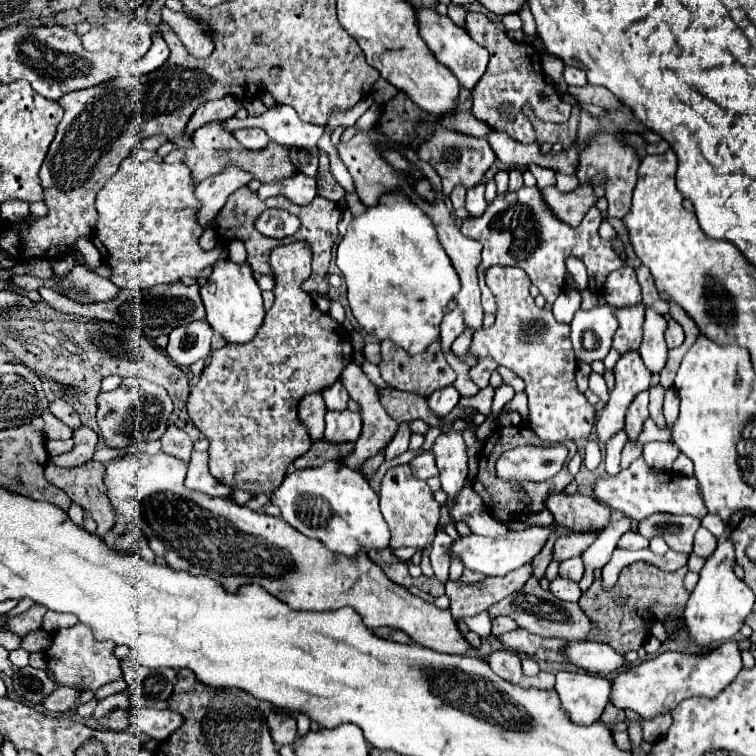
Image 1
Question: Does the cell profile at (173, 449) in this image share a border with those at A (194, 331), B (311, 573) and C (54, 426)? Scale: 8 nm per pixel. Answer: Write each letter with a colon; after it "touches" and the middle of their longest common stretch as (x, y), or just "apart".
A: apart
B: touches (174, 456)
C: apart

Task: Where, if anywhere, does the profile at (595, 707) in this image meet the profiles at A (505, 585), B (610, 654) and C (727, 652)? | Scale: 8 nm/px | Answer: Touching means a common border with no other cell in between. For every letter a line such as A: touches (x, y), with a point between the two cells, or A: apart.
A: apart
B: touches (594, 673)
C: touches (609, 691)

